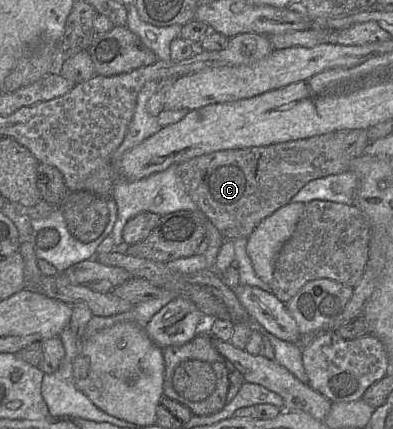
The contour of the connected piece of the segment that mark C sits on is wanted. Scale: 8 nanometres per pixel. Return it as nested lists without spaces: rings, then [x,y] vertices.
[[[357,129],[357,130],[339,130],[318,136],[313,136],[307,139],[299,139],[293,141],[287,141],[282,143],[270,144],[267,146],[257,146],[242,149],[231,149],[216,151],[209,154],[203,154],[196,156],[187,161],[178,164],[178,175],[184,184],[185,190],[192,198],[192,200],[198,205],[199,209],[207,216],[207,218],[212,222],[212,224],[217,227],[221,232],[222,236],[226,240],[234,240],[238,237],[248,237],[255,228],[260,224],[262,220],[273,214],[279,208],[285,206],[291,202],[292,197],[298,193],[298,191],[304,187],[308,182],[326,177],[333,174],[340,174],[348,170],[350,164],[350,159],[360,156],[370,141],[368,136],[368,129]]]

